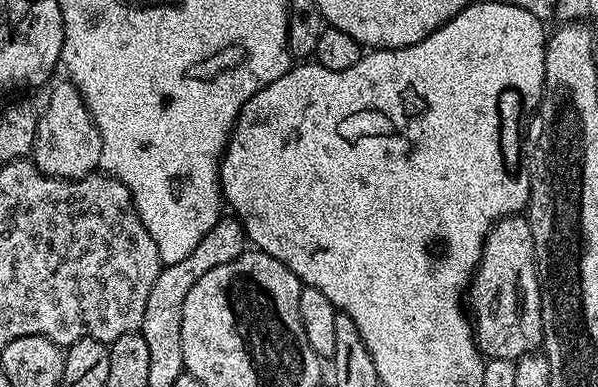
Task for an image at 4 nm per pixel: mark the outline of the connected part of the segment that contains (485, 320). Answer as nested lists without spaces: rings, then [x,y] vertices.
[[[519,213],[496,223],[482,243],[482,256],[468,288],[468,311],[472,316],[474,340],[487,360],[513,359],[537,352],[542,345],[542,284],[538,281],[538,266],[529,218]]]

